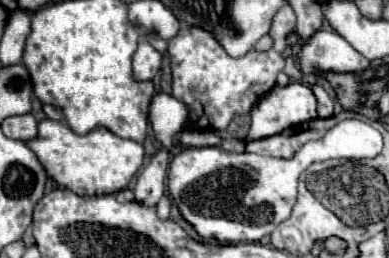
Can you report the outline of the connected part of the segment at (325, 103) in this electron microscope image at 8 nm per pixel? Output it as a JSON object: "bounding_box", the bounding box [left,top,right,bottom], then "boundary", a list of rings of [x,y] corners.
{"bounding_box":[312,70,334,118],"boundary":[[[316,70],[314,76],[316,76],[316,82],[314,82],[312,90],[314,90],[316,98],[318,98],[318,116],[320,118],[328,118],[328,116],[334,114],[334,100],[328,96],[328,92],[322,86],[322,72]]]}

